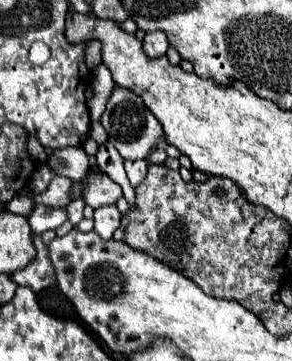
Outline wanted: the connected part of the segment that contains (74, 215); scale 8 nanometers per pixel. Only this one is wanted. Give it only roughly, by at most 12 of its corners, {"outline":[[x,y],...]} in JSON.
{"outline":[[82,200],[70,202],[66,212],[70,222],[78,224],[82,220],[86,204]]}

